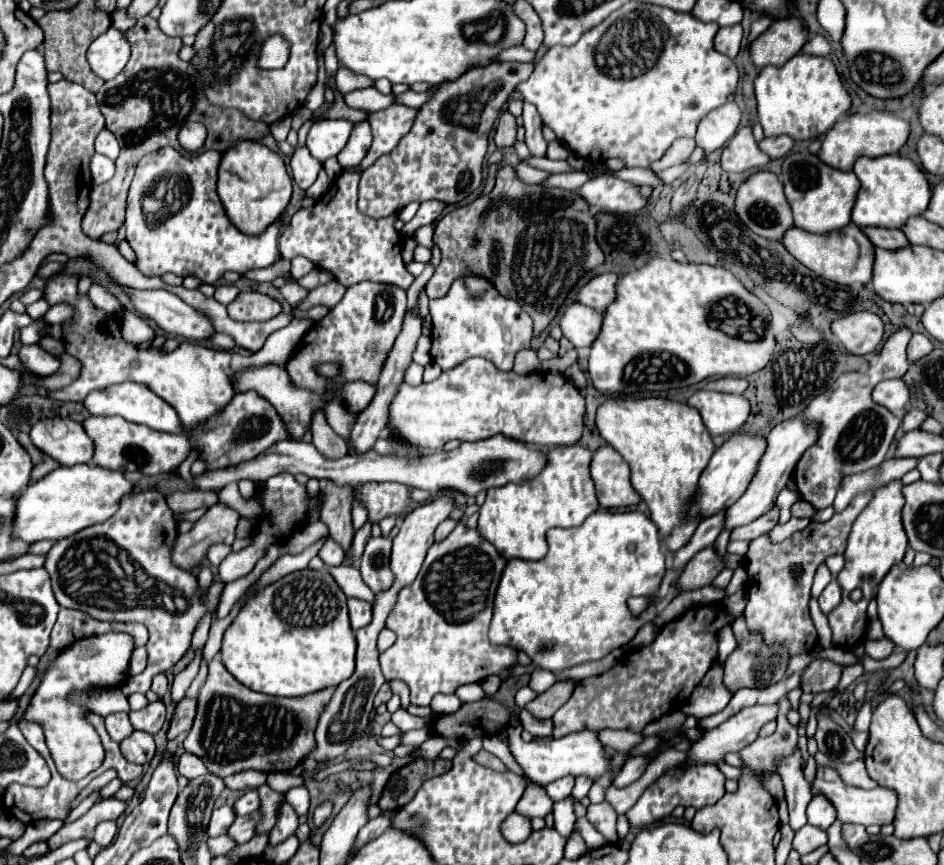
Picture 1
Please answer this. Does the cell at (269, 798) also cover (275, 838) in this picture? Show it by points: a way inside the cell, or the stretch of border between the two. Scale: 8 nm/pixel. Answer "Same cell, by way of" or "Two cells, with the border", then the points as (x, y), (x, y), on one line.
Two cells, with the border (270, 831), (272, 831), (272, 828), (275, 826), (277, 820), (277, 813), (280, 809), (280, 804), (282, 804), (283, 799), (285, 799)

